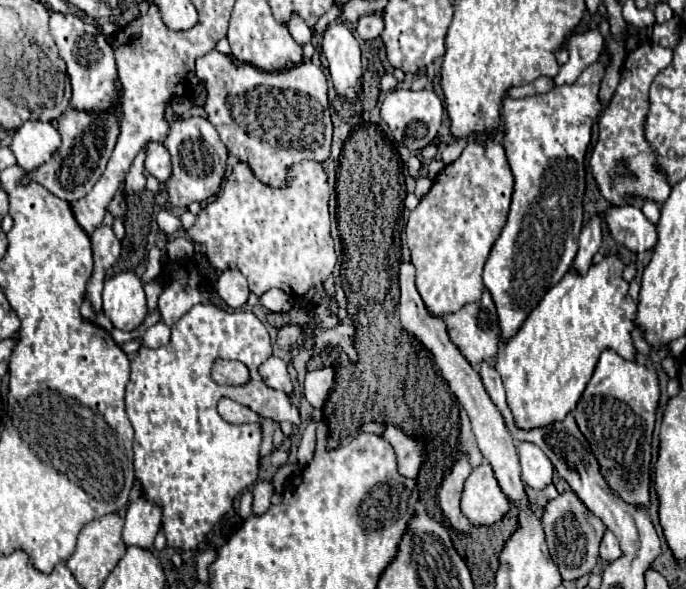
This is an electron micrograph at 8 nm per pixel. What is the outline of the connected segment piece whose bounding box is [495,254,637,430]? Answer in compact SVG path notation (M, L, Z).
M607 254L583 276L571 268L529 312L517 334L501 344L495 370L501 374L507 404L519 428L529 430L563 420L577 406L603 350L611 348L635 360L631 332L637 328L637 304L627 292L629 282L623 280L623 270L621 254Z

